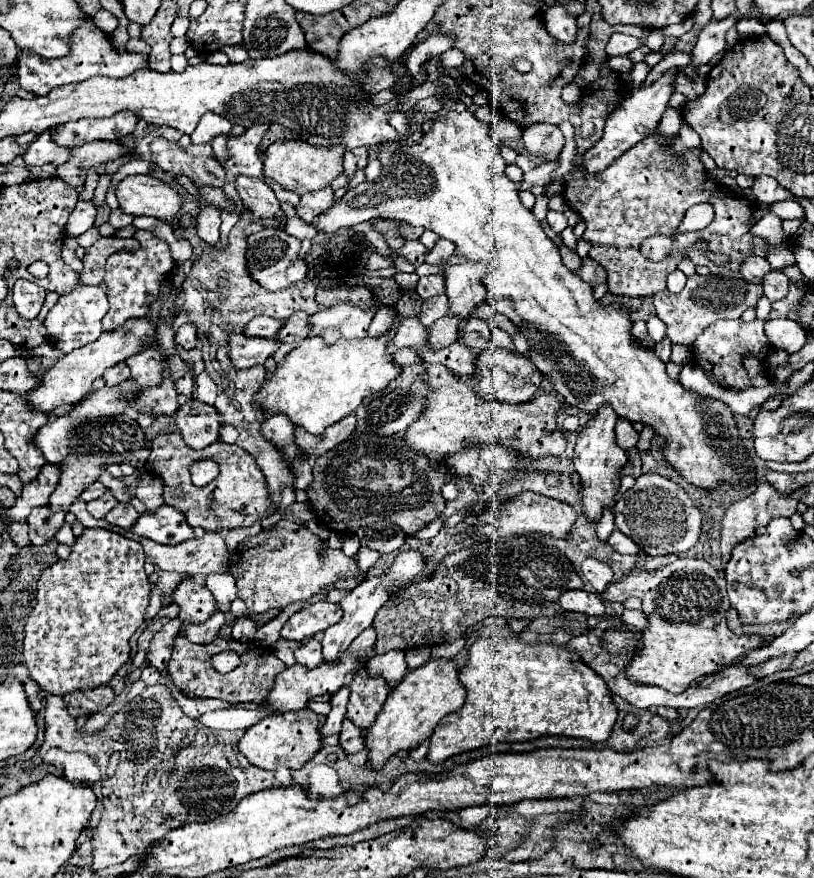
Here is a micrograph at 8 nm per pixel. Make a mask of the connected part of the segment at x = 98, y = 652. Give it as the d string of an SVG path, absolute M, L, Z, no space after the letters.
M84 529L74 541L70 557L58 559L38 579L36 605L24 627L24 665L30 677L42 691L54 695L108 683L130 657L128 641L142 625L150 591L152 587L144 571L144 551L138 541L108 529Z

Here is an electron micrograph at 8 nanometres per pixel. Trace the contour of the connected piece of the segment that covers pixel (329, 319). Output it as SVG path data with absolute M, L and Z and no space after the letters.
M338 301L332 307L326 307L310 317L312 333L322 335L326 343L336 343L340 337L344 339L360 339L366 337L368 325L372 317L384 309L380 301L374 301L368 309L362 309L350 301Z

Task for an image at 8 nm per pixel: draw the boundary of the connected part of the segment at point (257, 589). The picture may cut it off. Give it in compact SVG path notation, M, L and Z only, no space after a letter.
M280 519L272 529L260 531L256 537L250 537L242 541L230 561L230 573L236 579L238 585L238 599L242 599L252 613L262 613L266 609L284 609L292 603L306 603L314 595L322 595L326 587L344 581L344 579L364 579L366 575L358 569L358 559L356 557L346 557L342 549L332 549L328 547L326 541L322 541L318 535L310 533L304 525L298 525L288 519Z

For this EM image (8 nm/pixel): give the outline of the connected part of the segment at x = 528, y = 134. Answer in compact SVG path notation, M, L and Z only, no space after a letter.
M534 123L524 129L522 133L524 145L530 155L536 155L544 161L558 159L562 147L564 147L564 135L556 125L550 123Z

